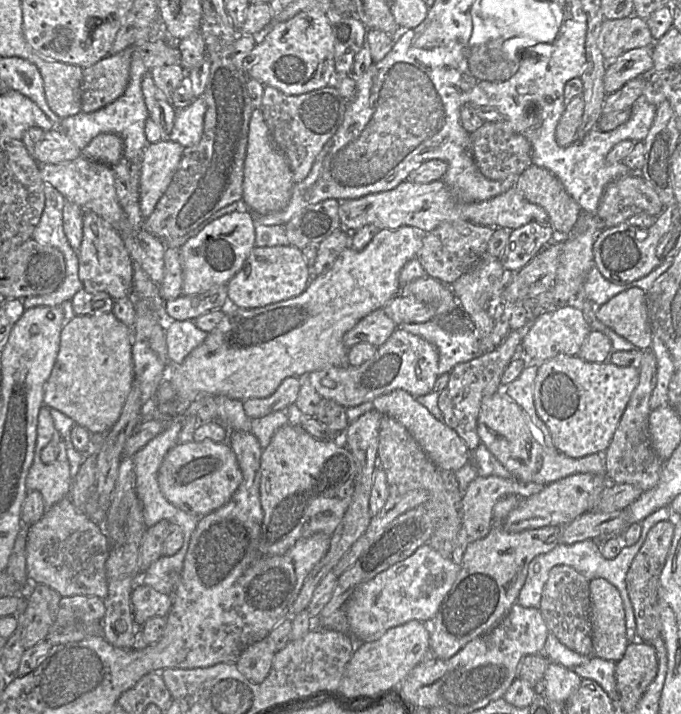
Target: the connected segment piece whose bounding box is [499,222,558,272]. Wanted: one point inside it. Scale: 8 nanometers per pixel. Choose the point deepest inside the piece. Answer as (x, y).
(524, 243)

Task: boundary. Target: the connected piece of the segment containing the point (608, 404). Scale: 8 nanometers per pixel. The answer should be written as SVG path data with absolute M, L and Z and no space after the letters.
M557 355L544 361L537 371L533 398L538 416L546 424L554 446L571 458L604 453L610 445L631 394L639 382L639 369L611 363L588 362L578 356Z

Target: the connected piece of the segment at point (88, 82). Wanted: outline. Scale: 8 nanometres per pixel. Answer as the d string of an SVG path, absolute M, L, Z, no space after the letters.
M126 48L83 69L81 112L97 111L124 94L130 80L133 49Z

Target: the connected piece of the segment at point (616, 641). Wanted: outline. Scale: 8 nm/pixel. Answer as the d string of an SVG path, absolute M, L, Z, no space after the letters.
M604 578L589 581L593 654L617 663L628 645L623 602L617 588Z

